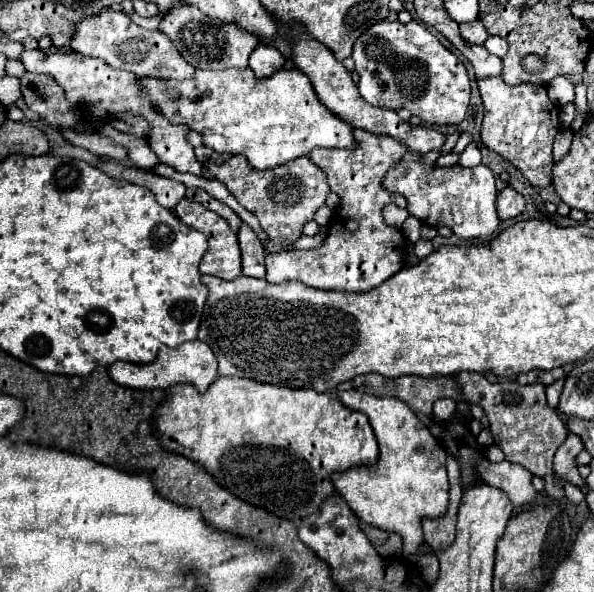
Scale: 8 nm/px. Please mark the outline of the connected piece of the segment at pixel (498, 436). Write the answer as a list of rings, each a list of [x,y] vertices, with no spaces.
[[[458,372],[456,382],[462,390],[462,396],[468,404],[480,406],[490,420],[490,434],[496,446],[502,448],[508,462],[516,462],[530,470],[534,476],[542,476],[546,480],[546,494],[550,500],[558,502],[565,496],[564,486],[554,486],[552,458],[560,444],[566,440],[568,432],[554,408],[546,404],[546,394],[542,384],[522,386],[514,380],[504,380],[490,384],[482,374],[474,372]]]

